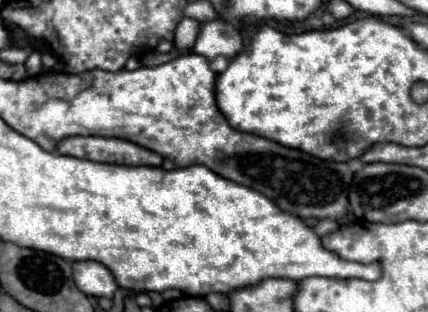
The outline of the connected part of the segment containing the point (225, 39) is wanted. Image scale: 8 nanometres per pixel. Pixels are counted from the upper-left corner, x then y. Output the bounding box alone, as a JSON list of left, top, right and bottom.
[193,19,241,61]

